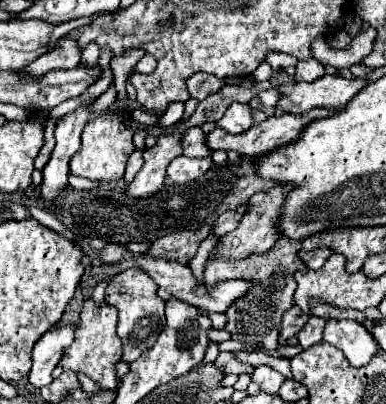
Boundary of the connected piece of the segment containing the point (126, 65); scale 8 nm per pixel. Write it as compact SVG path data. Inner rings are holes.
M140 49L129 50L124 56L114 57L111 60L110 66L114 75L114 84L116 84L116 102L118 106L124 104L126 100L126 80L129 73L137 62L145 55L145 52Z

